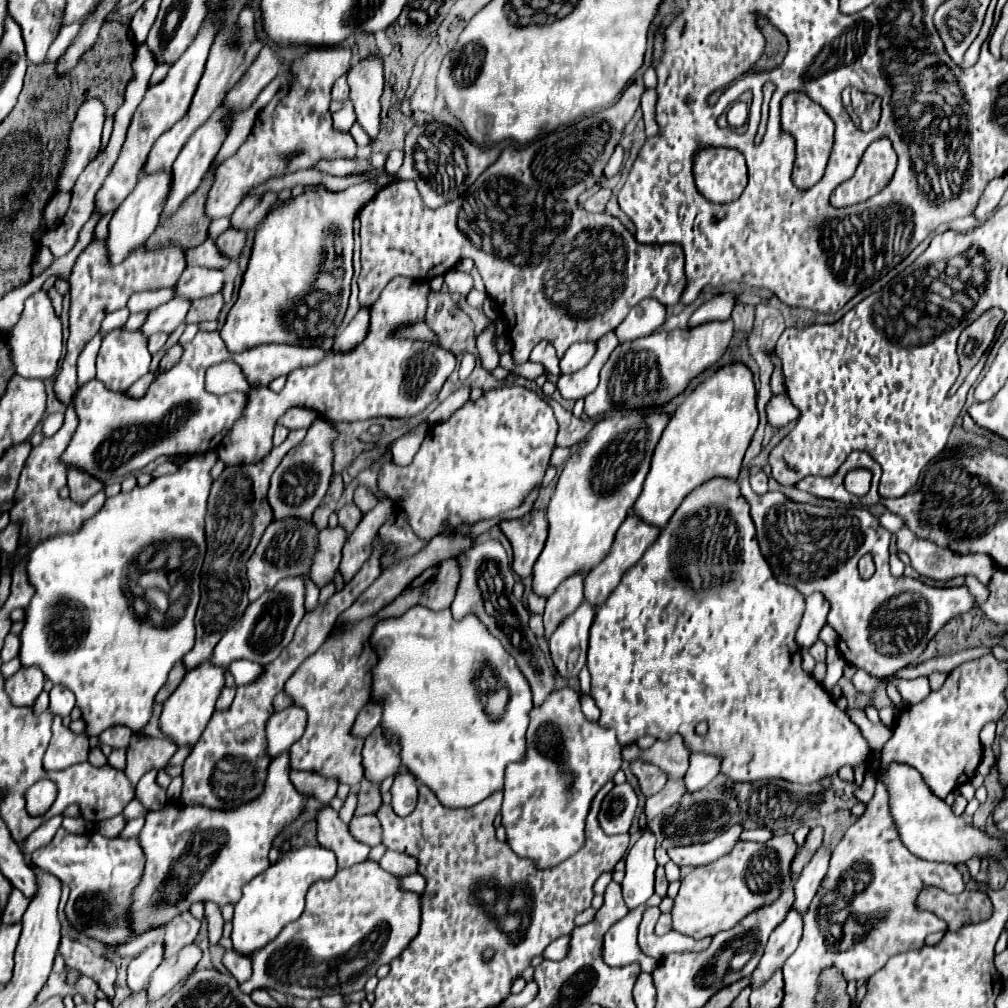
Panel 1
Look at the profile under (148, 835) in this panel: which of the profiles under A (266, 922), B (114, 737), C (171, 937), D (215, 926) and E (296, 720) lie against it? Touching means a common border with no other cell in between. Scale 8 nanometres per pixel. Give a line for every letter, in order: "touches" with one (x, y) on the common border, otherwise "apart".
A: touches (249, 881)
B: apart
C: touches (175, 917)
D: touches (213, 902)
E: touches (279, 754)

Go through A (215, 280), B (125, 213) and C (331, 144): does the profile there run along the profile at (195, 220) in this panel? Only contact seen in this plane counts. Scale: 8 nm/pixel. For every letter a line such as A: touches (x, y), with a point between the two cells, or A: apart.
A: apart
B: touches (149, 236)
C: touches (205, 196)

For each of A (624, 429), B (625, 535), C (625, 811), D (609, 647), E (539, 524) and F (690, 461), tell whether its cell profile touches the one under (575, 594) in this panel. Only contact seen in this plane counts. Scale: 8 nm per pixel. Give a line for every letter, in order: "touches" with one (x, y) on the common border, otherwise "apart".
A: touches (564, 581)
B: touches (582, 588)
C: apart
D: apart
E: apart
F: apart

